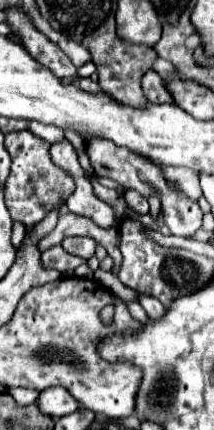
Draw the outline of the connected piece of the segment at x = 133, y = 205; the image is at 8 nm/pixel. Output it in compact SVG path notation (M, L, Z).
M127 190L125 192L125 202L129 204L129 208L133 210L133 212L137 212L137 214L147 214L149 212L149 204L147 204L147 198L143 198L139 192L135 192L135 190Z

